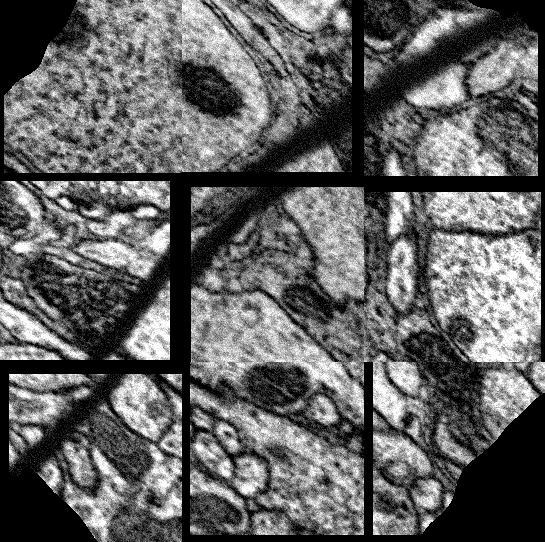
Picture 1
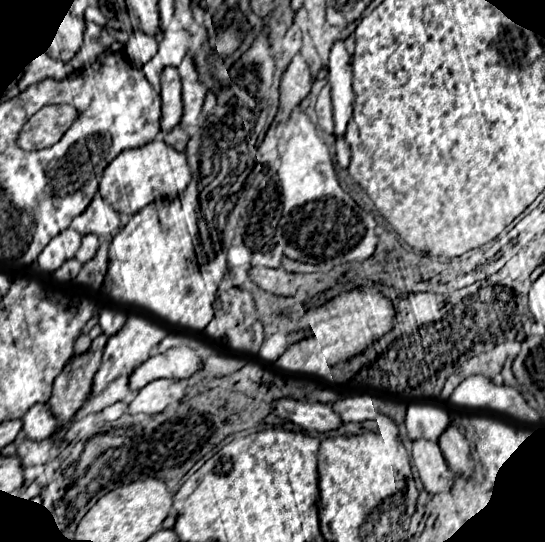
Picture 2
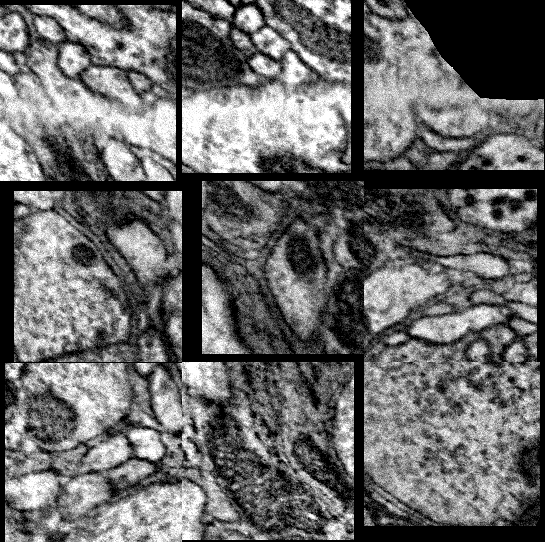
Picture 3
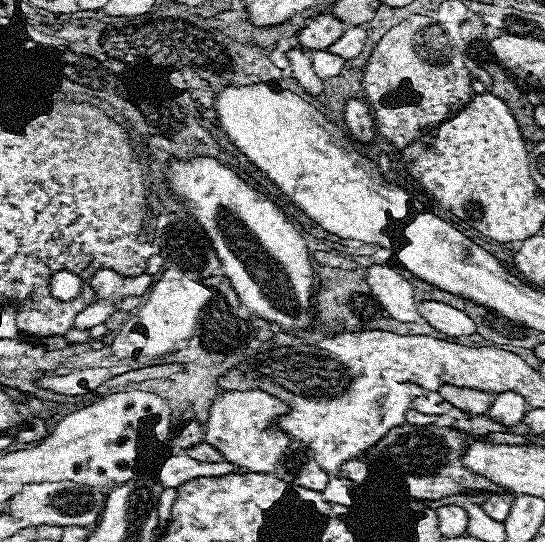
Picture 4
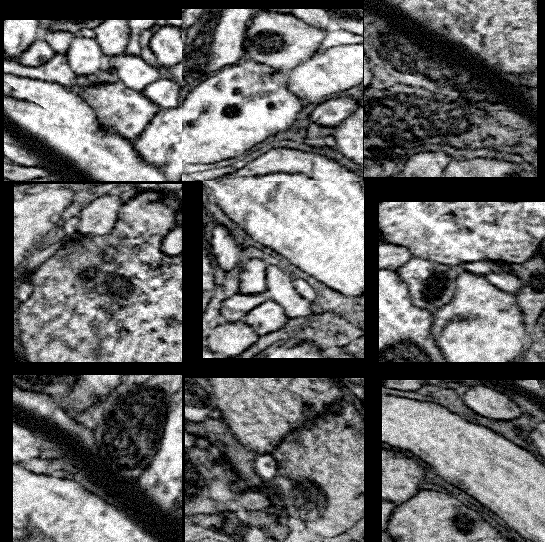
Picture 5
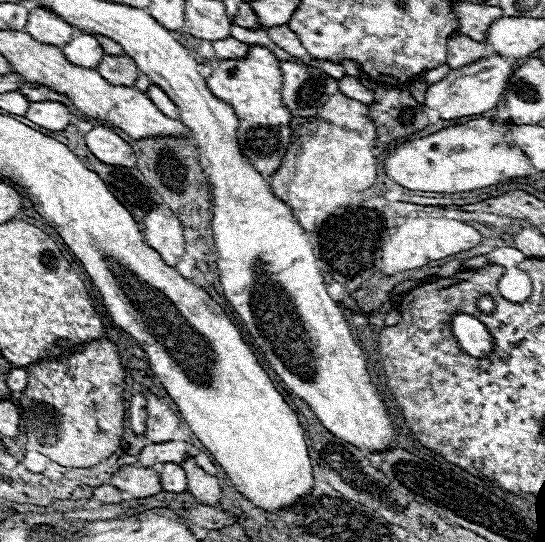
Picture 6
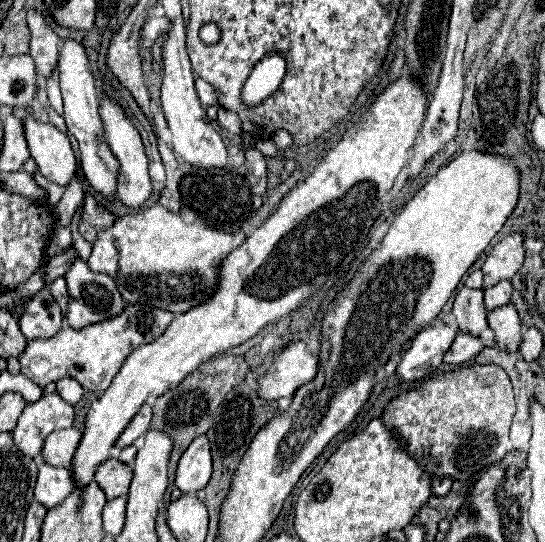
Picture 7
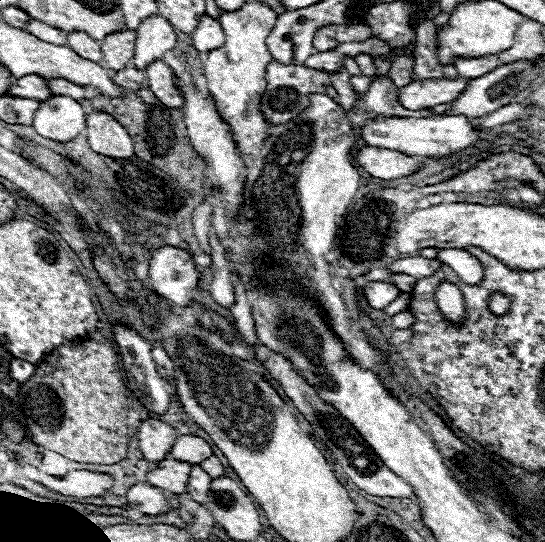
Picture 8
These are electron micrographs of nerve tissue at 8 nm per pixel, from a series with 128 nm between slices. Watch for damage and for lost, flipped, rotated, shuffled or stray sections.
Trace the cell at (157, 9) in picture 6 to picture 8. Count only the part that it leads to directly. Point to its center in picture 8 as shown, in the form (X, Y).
(154, 36)

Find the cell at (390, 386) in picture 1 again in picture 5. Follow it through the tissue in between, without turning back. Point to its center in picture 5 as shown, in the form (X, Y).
(18, 443)

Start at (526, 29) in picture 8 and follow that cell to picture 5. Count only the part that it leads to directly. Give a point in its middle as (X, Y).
(283, 43)

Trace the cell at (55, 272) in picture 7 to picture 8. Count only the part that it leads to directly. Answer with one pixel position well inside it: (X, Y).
(324, 40)

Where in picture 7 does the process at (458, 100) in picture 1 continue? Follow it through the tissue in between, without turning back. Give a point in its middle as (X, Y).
(425, 355)

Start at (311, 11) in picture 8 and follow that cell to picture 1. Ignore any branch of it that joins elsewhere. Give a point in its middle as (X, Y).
(207, 447)

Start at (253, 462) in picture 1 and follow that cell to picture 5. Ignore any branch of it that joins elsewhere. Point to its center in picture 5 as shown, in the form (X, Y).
(168, 45)

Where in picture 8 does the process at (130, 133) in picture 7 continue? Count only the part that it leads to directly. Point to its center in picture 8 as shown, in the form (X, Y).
(384, 165)

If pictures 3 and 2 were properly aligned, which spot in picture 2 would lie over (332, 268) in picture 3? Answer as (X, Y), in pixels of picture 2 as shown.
(281, 271)

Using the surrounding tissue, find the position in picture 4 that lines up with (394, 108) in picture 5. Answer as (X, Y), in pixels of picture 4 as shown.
(164, 52)

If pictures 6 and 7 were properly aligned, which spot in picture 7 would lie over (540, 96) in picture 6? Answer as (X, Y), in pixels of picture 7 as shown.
(25, 68)

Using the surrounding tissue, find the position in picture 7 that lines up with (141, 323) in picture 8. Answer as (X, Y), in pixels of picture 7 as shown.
(358, 384)

